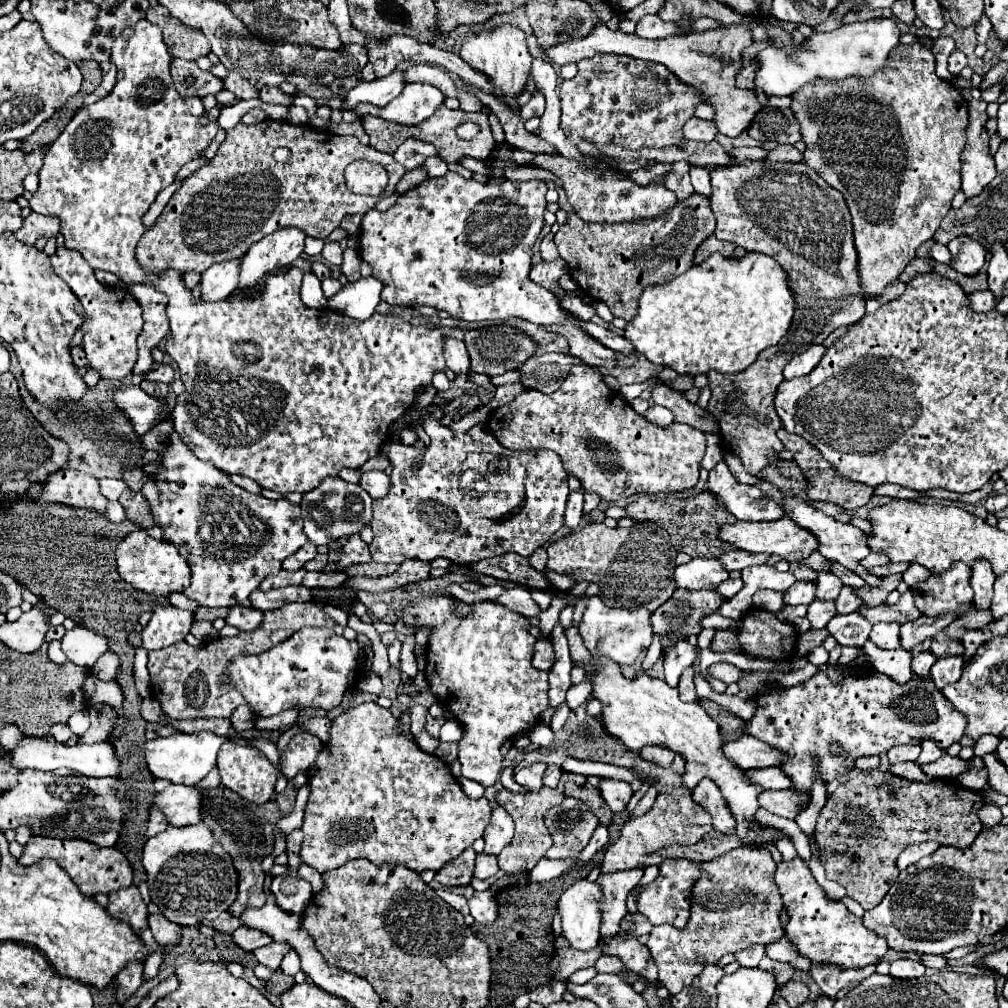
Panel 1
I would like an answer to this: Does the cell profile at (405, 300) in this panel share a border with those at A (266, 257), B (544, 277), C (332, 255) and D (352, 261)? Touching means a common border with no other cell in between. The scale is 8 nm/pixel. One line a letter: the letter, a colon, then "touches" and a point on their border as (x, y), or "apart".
A: apart
B: touches (541, 284)
C: apart
D: touches (359, 254)

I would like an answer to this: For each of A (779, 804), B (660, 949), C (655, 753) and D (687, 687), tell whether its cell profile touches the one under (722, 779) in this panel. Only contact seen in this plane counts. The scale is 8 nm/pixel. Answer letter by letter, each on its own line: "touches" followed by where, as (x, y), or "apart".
A: touches (757, 798)
B: touches (750, 845)
C: touches (660, 744)
D: touches (683, 700)

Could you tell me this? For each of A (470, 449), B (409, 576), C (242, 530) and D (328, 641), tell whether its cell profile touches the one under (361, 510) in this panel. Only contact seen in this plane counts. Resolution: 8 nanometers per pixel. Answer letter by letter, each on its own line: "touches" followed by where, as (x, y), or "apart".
A: touches (371, 511)
B: apart
C: touches (303, 522)
D: apart

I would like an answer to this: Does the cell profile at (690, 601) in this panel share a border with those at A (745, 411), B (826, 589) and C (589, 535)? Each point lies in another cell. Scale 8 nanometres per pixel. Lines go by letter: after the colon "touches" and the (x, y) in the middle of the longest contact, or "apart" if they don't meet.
A: apart
B: apart
C: touches (666, 600)

